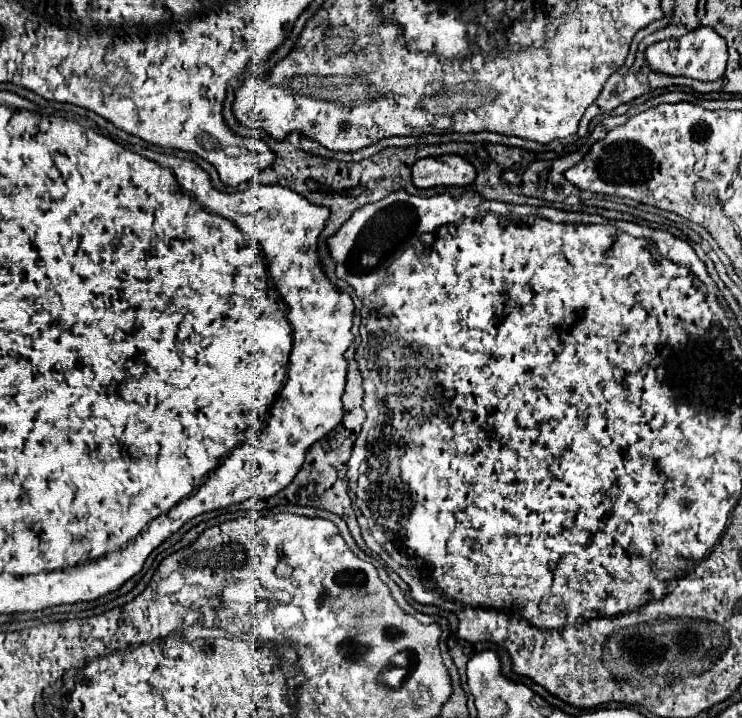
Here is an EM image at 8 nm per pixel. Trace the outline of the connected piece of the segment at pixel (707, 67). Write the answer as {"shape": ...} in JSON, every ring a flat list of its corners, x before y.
{"shape":[[698,28,696,32,690,32,684,38,672,38,666,42,652,44,646,50,646,60,652,64,654,72,668,74,668,76,686,76,702,82,714,82,718,80,726,70,726,44,720,34,716,34,712,28]]}

